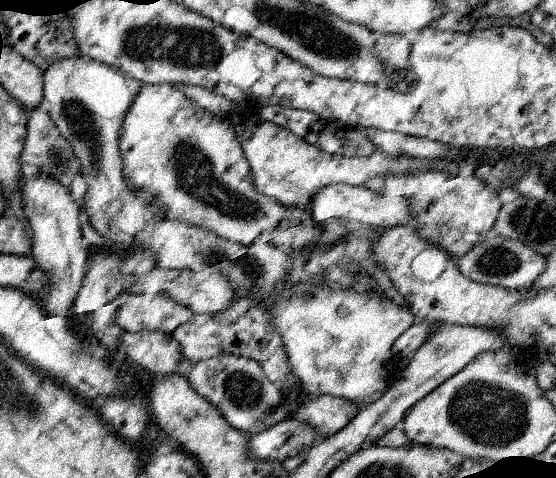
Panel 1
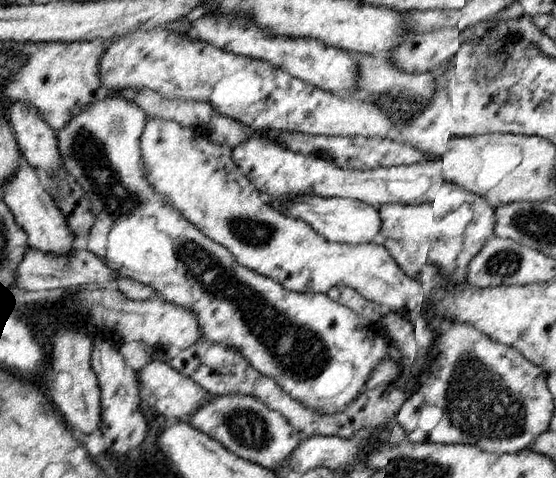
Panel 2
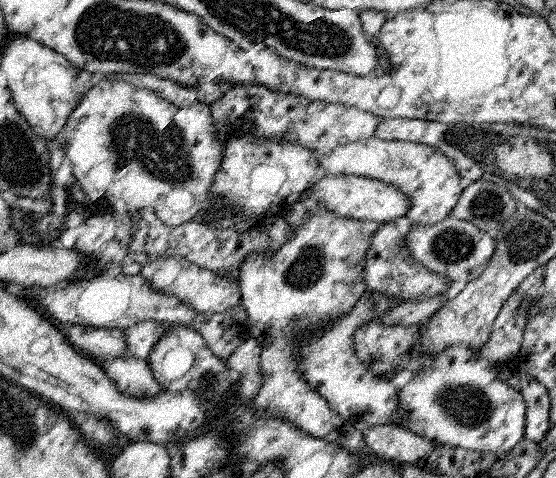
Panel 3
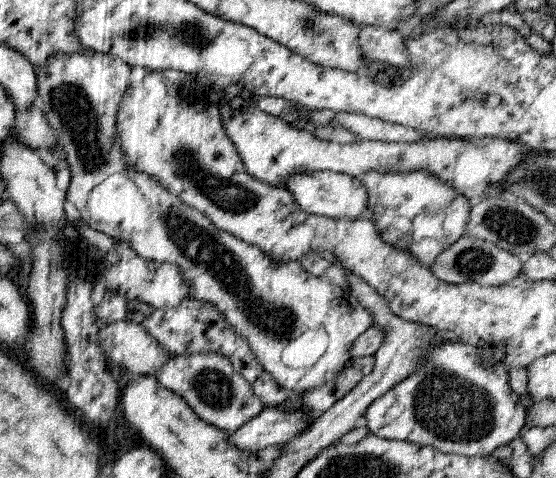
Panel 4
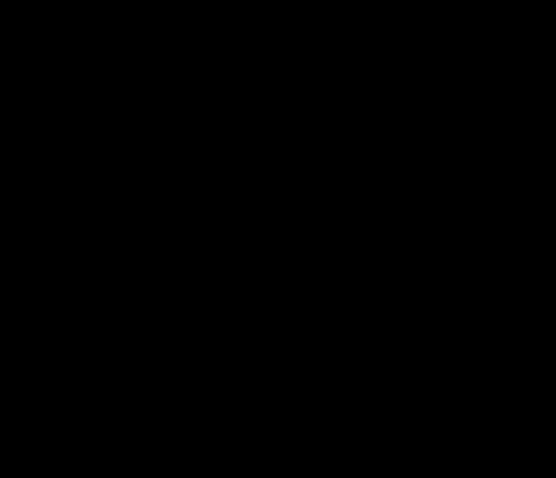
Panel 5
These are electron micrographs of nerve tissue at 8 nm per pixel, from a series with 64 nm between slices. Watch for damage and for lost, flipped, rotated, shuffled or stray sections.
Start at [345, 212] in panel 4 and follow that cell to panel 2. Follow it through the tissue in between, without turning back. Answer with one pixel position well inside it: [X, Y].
[345, 221]

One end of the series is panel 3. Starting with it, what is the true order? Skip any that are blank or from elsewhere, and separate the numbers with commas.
3, 1, 4, 2

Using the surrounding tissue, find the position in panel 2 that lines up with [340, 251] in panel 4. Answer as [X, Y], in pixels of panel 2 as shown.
[362, 280]

